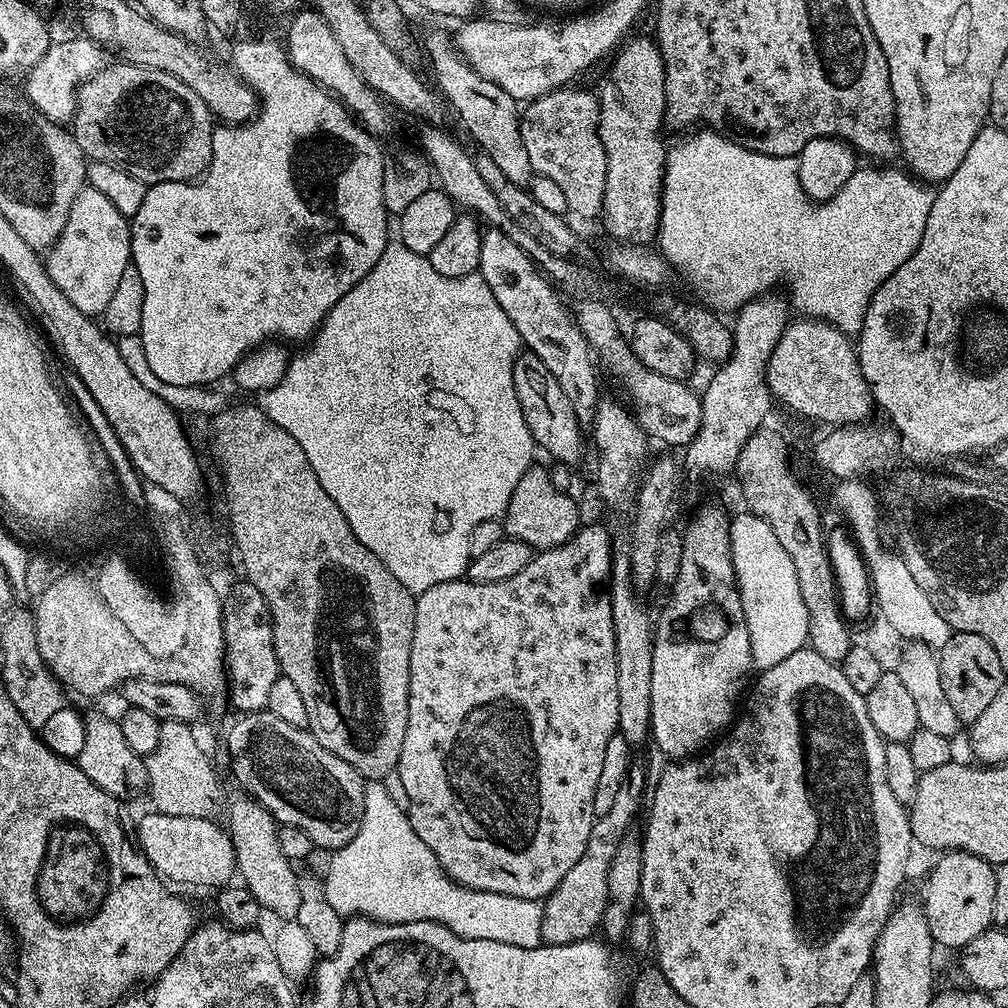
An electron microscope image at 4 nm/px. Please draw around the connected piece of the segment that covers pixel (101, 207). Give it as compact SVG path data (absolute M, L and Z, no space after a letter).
M85 186L74 198L66 226L46 252L46 267L54 286L88 316L99 317L110 303L121 275L132 258L132 230L129 217L123 216L100 191Z

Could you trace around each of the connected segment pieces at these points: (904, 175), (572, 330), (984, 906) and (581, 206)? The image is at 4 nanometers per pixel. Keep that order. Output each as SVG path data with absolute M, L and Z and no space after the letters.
M700 130L697 136L692 136L689 140L684 140L681 144L676 144L667 149L666 163L664 165L664 195L660 202L660 231L658 233L658 251L673 269L676 268L701 292L703 303L707 307L715 310L717 313L729 314L735 313L744 304L755 300L757 296L762 296L773 291L775 284L784 284L788 287L787 295L790 297L790 304L793 309L796 308L801 317L814 320L825 320L828 324L834 325L838 331L845 334L858 334L862 330L862 322L866 310L870 306L870 300L898 270L898 266L905 264L918 250L918 242L922 242L922 234L926 230L926 218L930 214L930 206L934 202L936 192L933 191L927 183L921 182L917 177L909 174L907 171L899 172L892 166L884 166L879 172L876 168L857 167L856 173L842 186L834 198L823 202L813 202L808 199L806 193L802 190L800 179L798 178L798 162L794 156L767 156L761 152L755 152L744 145L736 143L731 138L725 138L721 133L711 130Z
M488 226L482 232L482 254L480 255L480 277L490 286L490 294L498 298L498 306L506 310L506 318L514 322L518 330L520 343L527 351L542 358L546 370L554 374L558 387L570 398L574 414L582 426L596 423L596 408L599 406L600 380L596 377L598 360L588 344L587 338L579 326L570 308L555 292L553 281L541 271L540 267L517 246L511 238L506 238L502 230Z
M949 850L939 857L924 884L922 907L930 926L930 934L937 945L959 950L966 942L978 938L986 929L993 927L994 878L996 869L981 856L963 850Z
M565 86L555 88L553 92L548 92L544 96L540 96L537 100L531 101L527 105L528 109L523 109L520 129L522 130L522 138L526 142L526 154L530 154L530 166L533 173L537 176L545 176L550 178L550 182L555 182L562 190L562 194L566 198L566 206L571 215L576 216L596 216L599 217L604 210L604 191L606 190L606 150L602 144L600 137L600 101L595 91L587 92L584 88L576 88L577 86Z

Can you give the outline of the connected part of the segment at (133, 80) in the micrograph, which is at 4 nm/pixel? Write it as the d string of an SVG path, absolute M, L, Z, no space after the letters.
M109 63L95 72L76 93L76 112L70 121L70 131L76 137L78 146L82 146L85 157L89 161L110 162L147 185L183 180L192 182L203 177L212 160L214 131L214 117L206 102L202 102L202 98L186 86L186 82L162 70L141 64L119 63Z

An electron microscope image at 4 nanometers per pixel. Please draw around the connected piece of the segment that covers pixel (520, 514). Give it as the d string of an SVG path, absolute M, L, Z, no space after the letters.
M530 467L526 474L522 474L518 486L514 486L514 494L510 494L502 523L505 537L526 542L534 550L562 546L562 542L566 542L581 528L577 497L557 486L548 477L546 469Z

